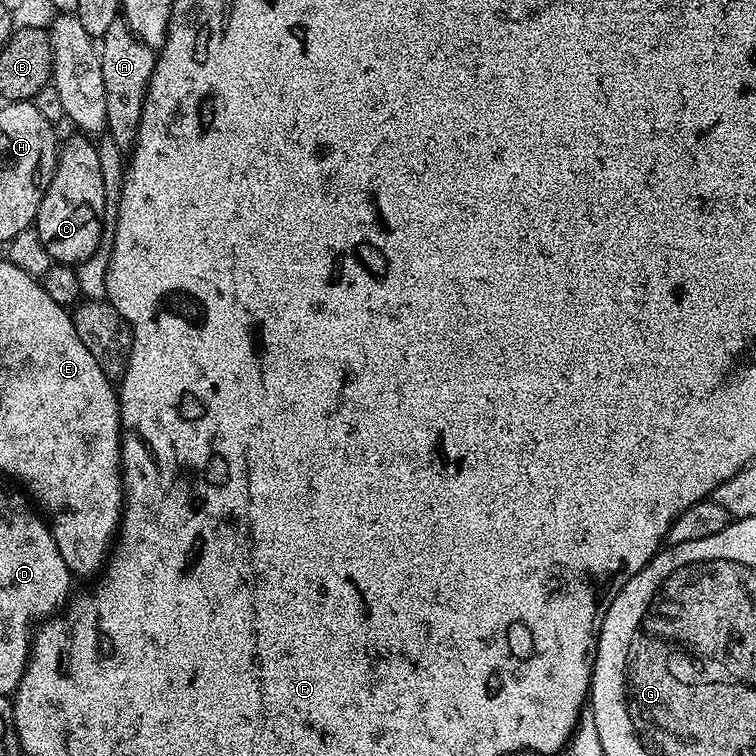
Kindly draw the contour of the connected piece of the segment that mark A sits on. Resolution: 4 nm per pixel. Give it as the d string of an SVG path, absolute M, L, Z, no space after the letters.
M120 18L113 22L110 30L106 30L98 51L102 66L102 86L106 98L108 123L106 132L113 136L114 142L120 149L128 150L136 143L138 126L142 122L142 106L156 65L156 56L153 49L143 44Z

